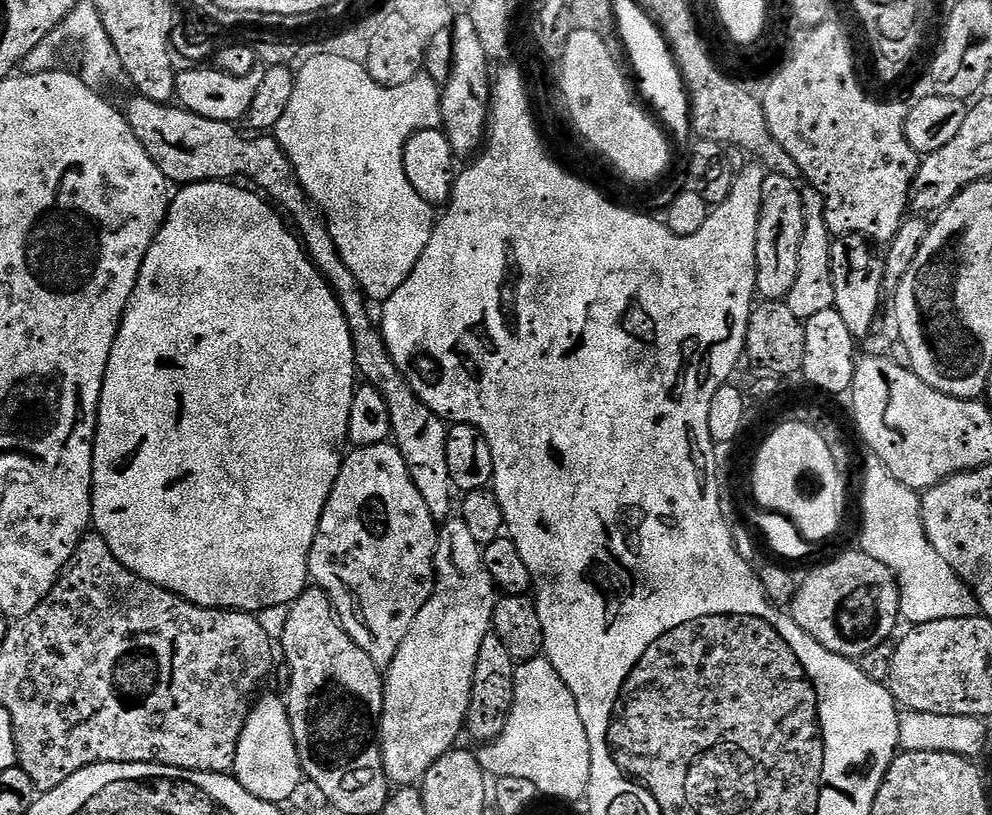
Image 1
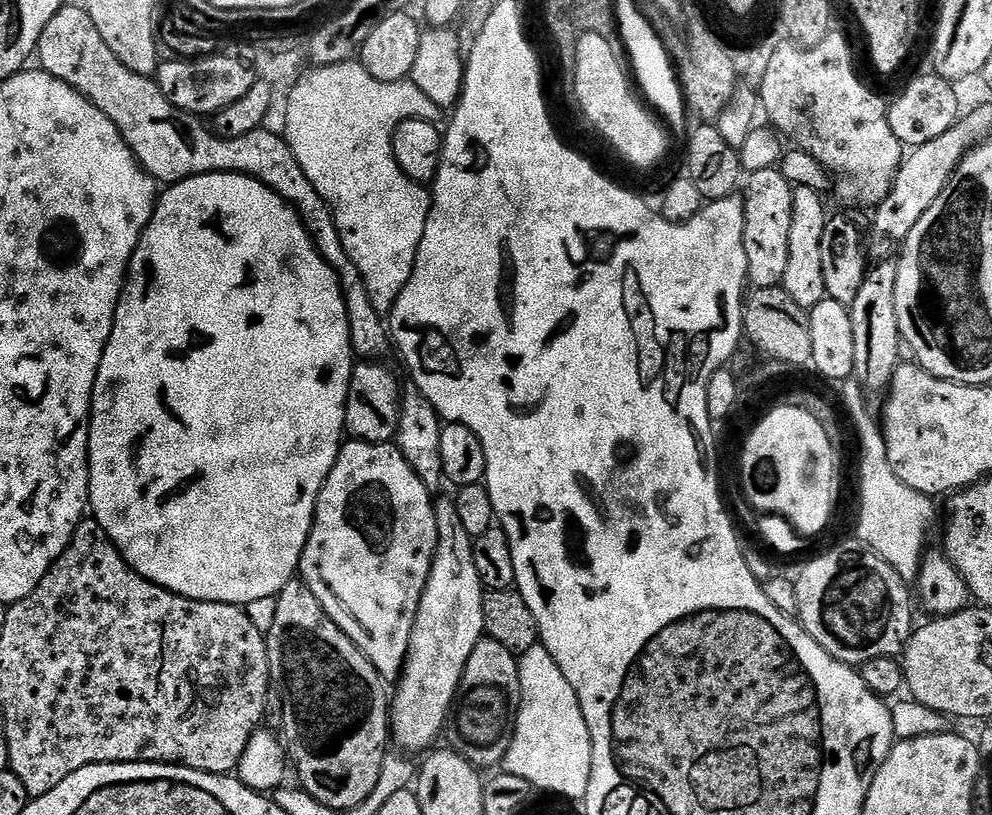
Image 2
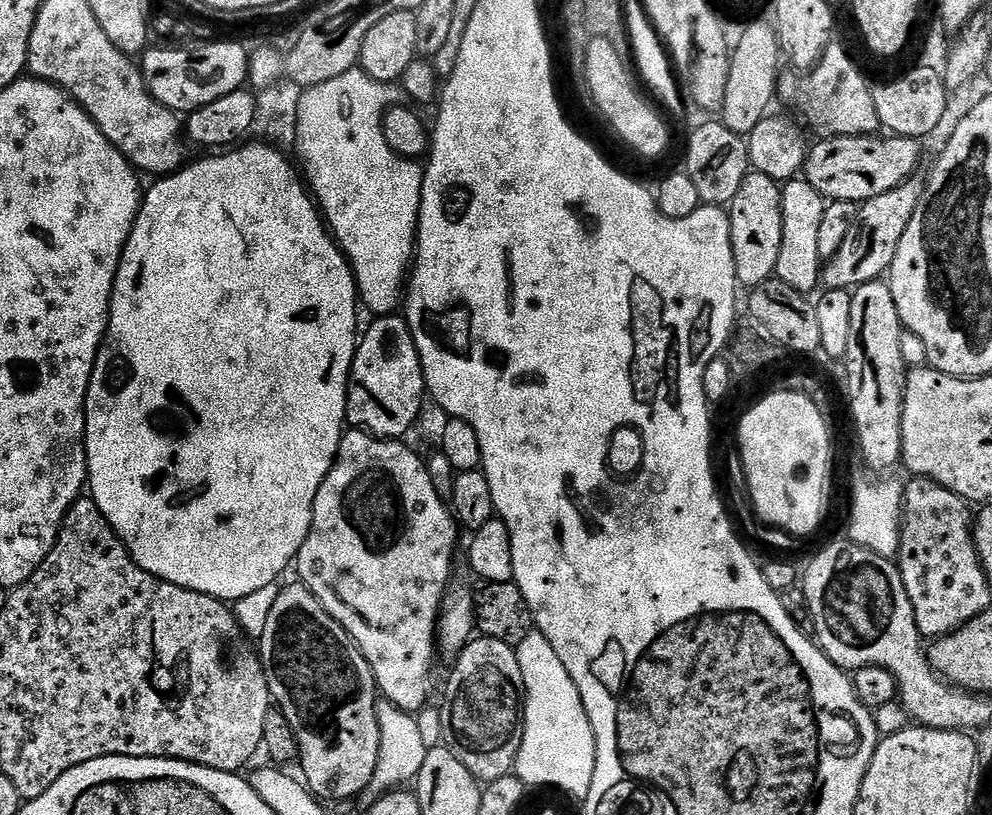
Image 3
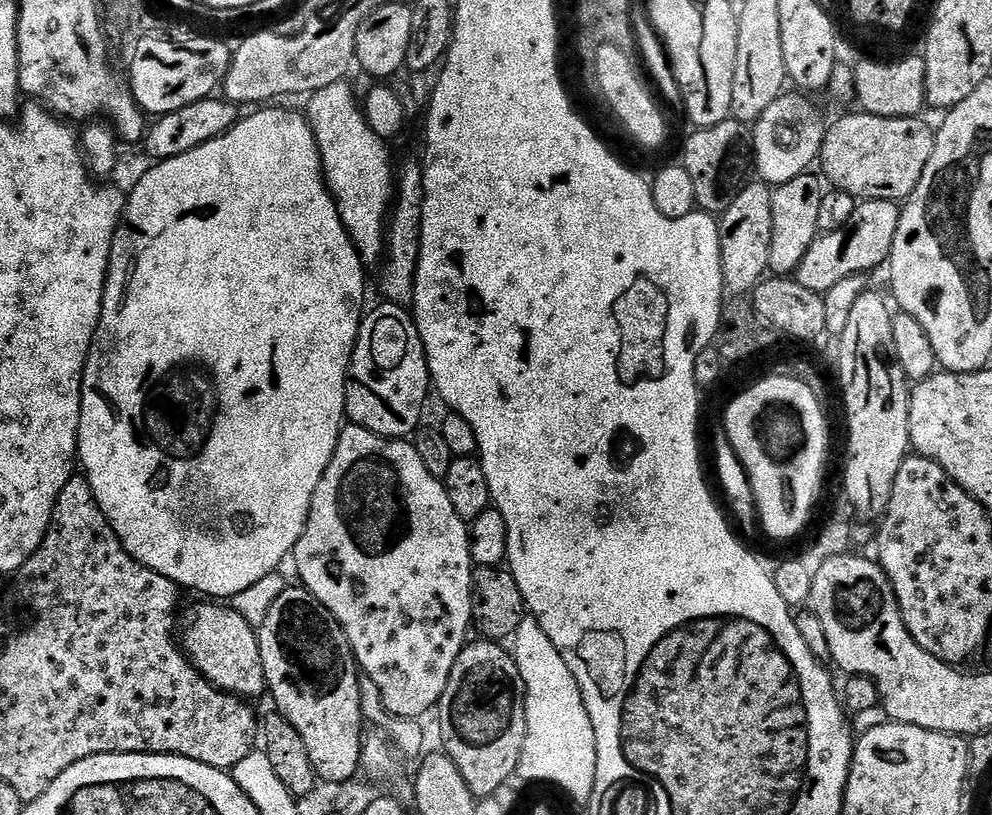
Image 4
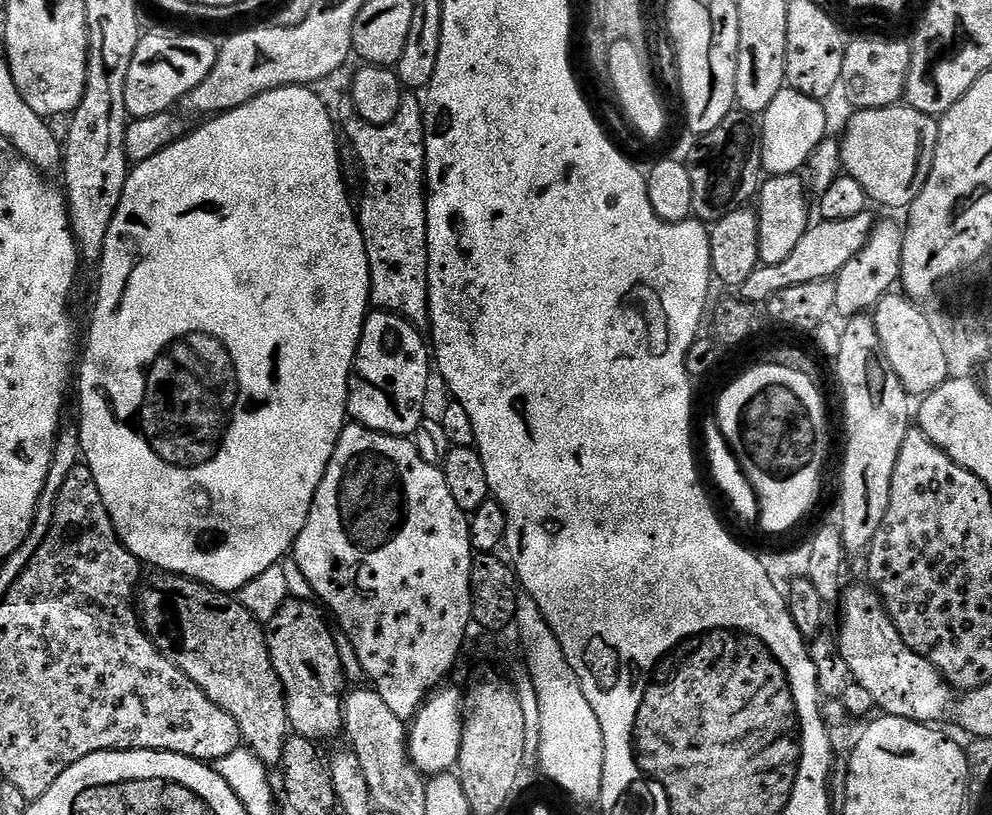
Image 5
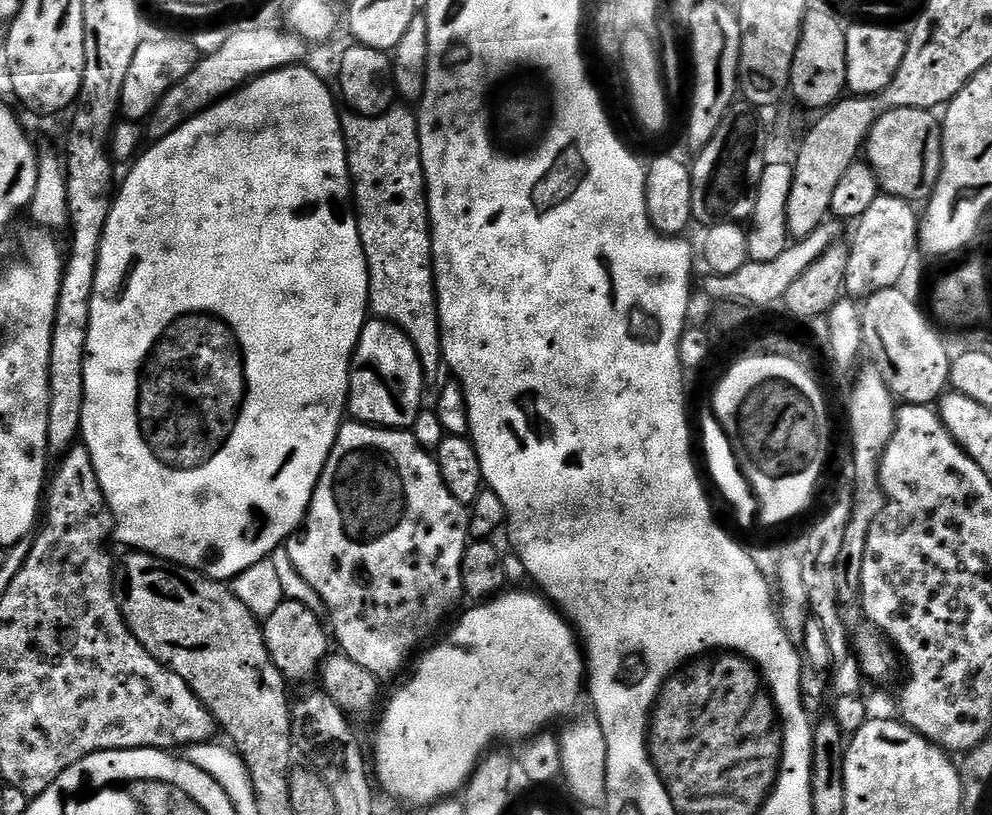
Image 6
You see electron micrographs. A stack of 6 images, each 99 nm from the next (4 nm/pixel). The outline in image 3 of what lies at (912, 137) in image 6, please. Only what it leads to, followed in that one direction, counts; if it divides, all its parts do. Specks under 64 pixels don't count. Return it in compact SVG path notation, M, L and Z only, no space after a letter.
M876 134L834 136L821 139L816 145L813 143L804 157L802 178L825 201L845 200L857 206L913 179L915 172L912 171L920 164L921 141L891 134L885 135L885 140L878 137Z

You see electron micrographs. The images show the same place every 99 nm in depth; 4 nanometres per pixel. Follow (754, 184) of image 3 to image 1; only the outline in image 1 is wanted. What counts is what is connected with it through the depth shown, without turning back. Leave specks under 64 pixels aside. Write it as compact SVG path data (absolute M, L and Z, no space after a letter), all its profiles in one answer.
M775 174L765 175L762 182L762 206L756 243L756 290L764 300L784 300L790 294L790 286L794 286L794 278L798 278L798 250L802 246L803 233L804 207L797 181Z

